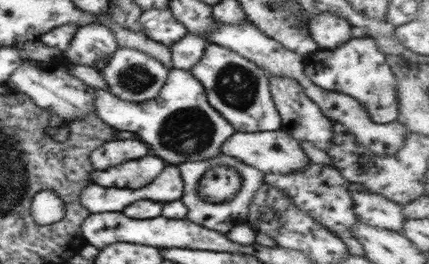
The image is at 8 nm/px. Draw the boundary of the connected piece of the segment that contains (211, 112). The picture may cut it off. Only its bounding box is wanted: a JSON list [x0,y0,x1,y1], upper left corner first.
[93,67,235,164]

